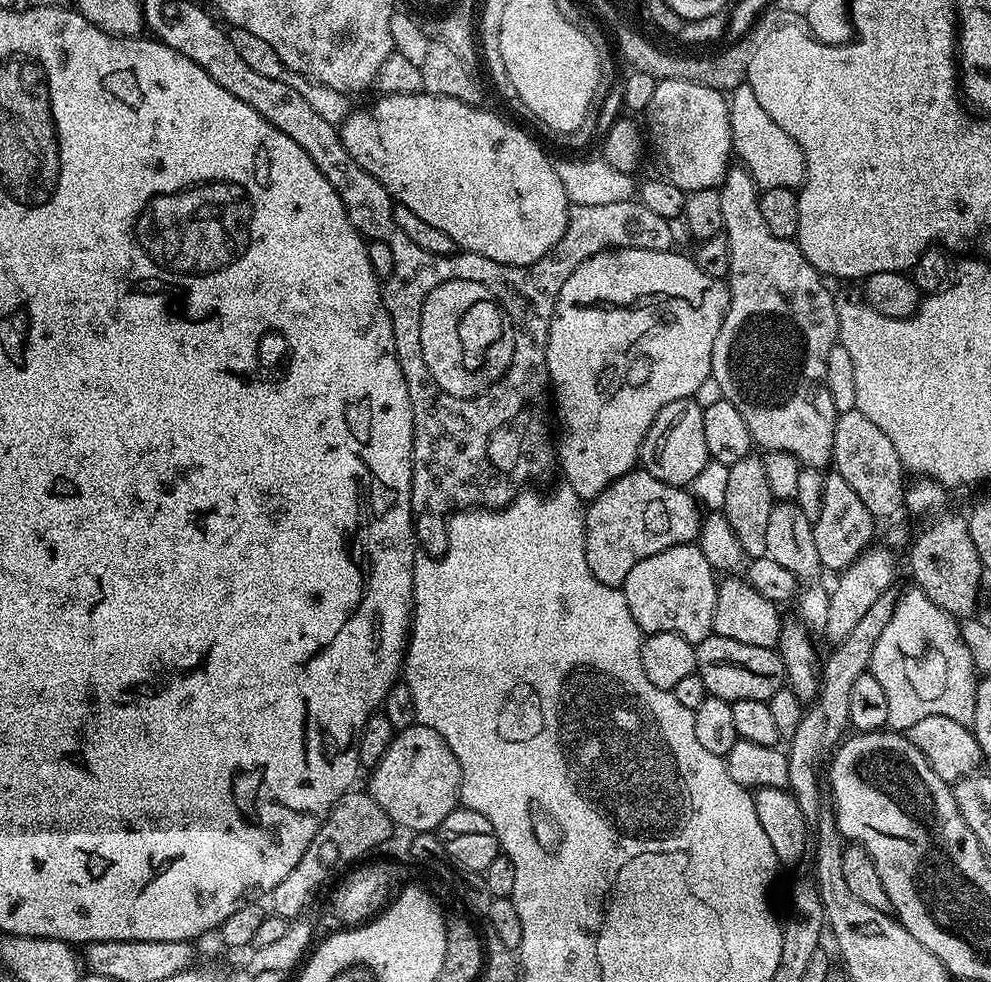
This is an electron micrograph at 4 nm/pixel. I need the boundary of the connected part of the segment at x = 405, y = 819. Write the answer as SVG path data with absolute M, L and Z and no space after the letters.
M415 722L408 729L397 731L392 737L390 746L386 754L377 762L375 768L371 769L366 785L368 795L386 810L386 814L391 818L393 825L397 829L409 828L409 833L419 832L435 833L440 824L452 812L457 811L460 804L460 767L458 758L454 758L454 750L446 746L442 734L430 726Z

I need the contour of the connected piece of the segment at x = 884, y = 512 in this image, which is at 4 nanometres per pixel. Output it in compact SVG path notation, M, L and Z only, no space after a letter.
M856 408L836 417L832 464L835 472L850 482L854 494L862 498L866 510L870 510L874 518L892 516L904 508L906 469L898 458L898 450L894 450L890 438L886 438L886 434L882 434L882 430L878 430L878 426L874 426L874 422Z

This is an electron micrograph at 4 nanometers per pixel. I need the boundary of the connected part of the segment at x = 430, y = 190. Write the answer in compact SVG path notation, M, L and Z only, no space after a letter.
M397 90L393 96L382 97L377 104L372 104L369 108L360 108L357 112L356 109L349 111L338 125L340 141L342 146L346 146L350 158L354 158L359 168L366 170L366 174L378 178L378 182L382 182L382 186L395 203L404 204L410 210L414 210L414 214L418 214L422 222L430 222L430 226L438 226L442 234L450 234L457 249L473 252L503 264L514 266L533 264L541 260L562 238L568 225L569 198L562 182L558 180L555 163L552 160L548 161L547 154L522 129L515 128L514 125L507 124L502 117L495 116L492 112L483 112L474 105L475 103L466 100L455 100L453 96L432 96L423 90L419 92Z

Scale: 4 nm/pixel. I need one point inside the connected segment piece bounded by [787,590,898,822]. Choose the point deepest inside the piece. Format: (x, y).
(824, 721)

